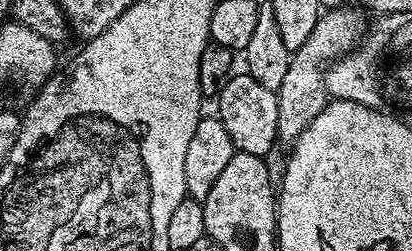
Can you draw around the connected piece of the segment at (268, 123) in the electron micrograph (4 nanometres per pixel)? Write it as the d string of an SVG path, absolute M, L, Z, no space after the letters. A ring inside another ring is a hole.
M237 71L230 76L229 82L217 94L215 104L217 104L216 116L220 117L223 127L227 127L227 135L231 135L231 143L236 152L264 158L270 156L269 152L272 151L273 144L278 144L279 141L277 135L279 107L277 106L277 95L274 90L263 87L263 83L256 81L248 71Z

